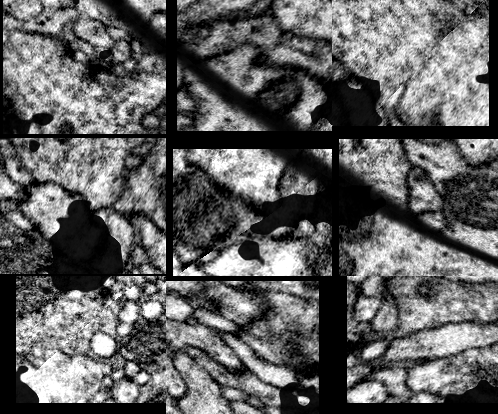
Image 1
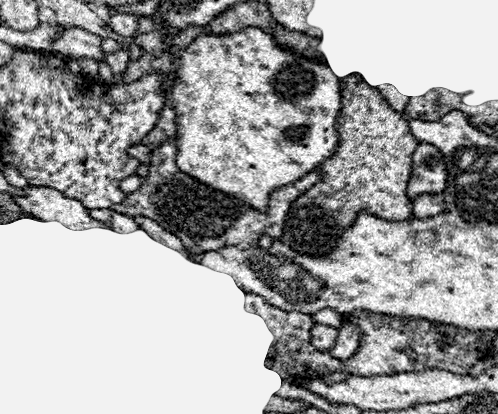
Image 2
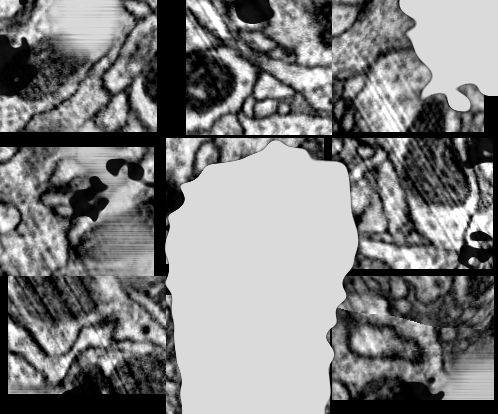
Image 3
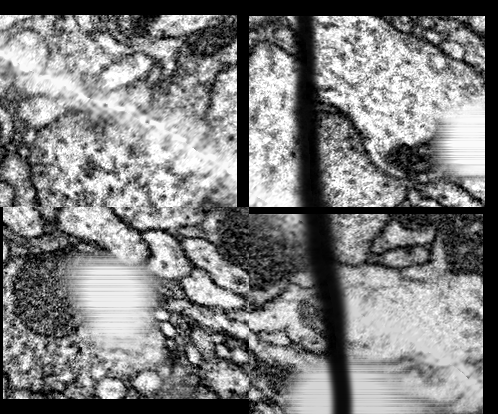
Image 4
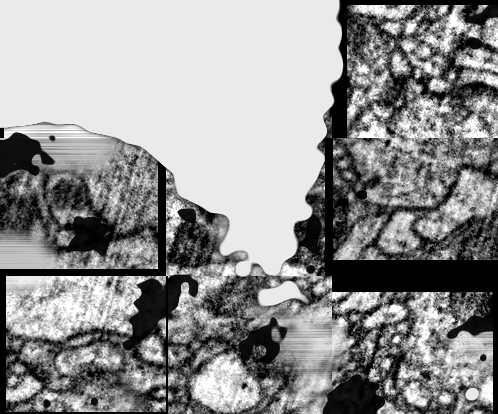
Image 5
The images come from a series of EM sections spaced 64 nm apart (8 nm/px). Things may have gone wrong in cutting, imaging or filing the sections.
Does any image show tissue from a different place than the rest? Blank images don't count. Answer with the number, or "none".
3

